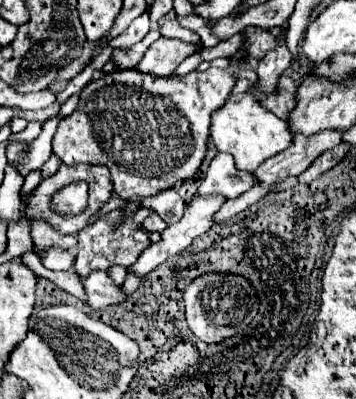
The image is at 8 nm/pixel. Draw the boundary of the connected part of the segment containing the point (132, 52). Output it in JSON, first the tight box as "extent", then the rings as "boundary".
{"extent":[110,29,162,69],"boundary":[[[154,29],[154,31],[150,31],[142,41],[138,41],[134,47],[130,47],[128,51],[124,51],[124,49],[114,49],[110,59],[118,65],[118,69],[134,69],[134,67],[138,65],[138,61],[142,59],[144,51],[146,51],[156,39],[160,39],[160,37],[162,37],[160,31]]]}

